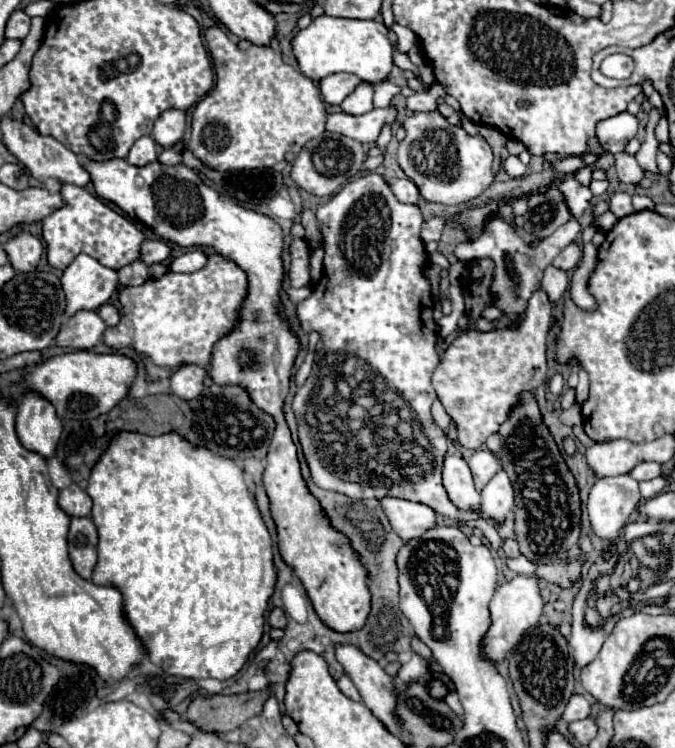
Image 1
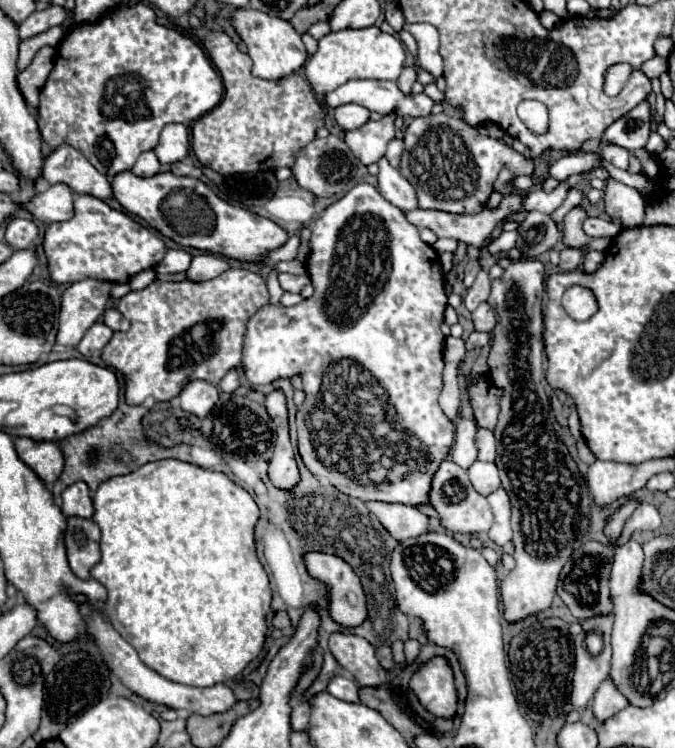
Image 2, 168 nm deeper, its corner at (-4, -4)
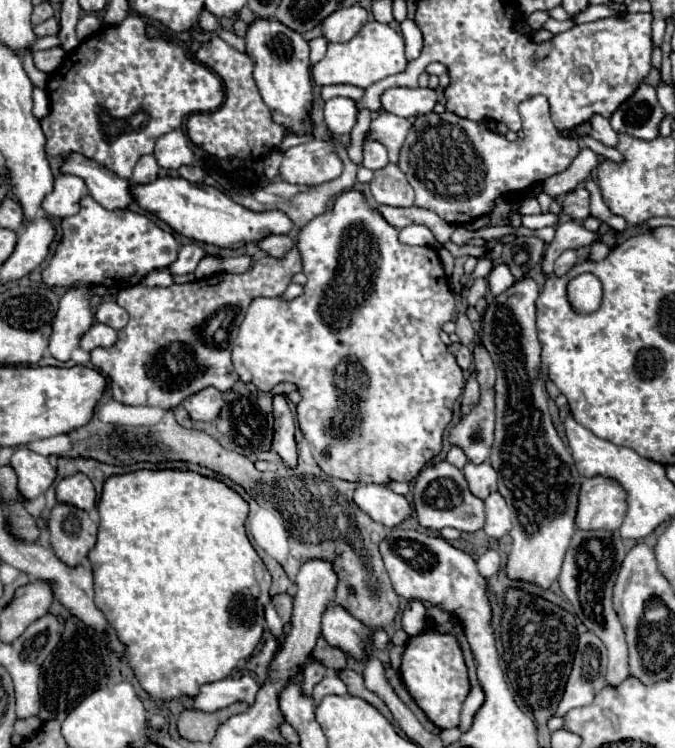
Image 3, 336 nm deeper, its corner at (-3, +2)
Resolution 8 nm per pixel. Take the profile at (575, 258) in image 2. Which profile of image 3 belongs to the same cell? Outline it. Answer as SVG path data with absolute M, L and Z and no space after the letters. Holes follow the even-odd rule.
M565 251L559 255L559 259L555 261L555 277L563 277L569 273L569 269L577 263L577 255L575 251Z

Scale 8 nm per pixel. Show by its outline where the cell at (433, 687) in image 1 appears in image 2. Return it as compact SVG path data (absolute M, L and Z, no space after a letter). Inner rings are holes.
M434 657L428 663L420 665L418 673L410 679L410 687L432 715L456 715L458 695L454 687L454 677L450 665L442 657Z

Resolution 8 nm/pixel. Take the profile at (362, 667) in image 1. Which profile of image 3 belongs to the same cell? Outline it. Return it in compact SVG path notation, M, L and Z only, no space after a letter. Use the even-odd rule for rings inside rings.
M329 605L323 611L321 635L329 645L343 649L359 661L367 657L367 633L363 629L363 623L341 605Z

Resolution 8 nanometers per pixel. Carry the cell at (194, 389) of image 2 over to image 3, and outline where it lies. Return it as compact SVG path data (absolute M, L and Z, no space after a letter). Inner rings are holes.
M209 387L209 389L203 389L201 393L185 399L183 407L191 415L191 419L213 421L219 417L219 411L223 407L223 395L221 395L221 391Z

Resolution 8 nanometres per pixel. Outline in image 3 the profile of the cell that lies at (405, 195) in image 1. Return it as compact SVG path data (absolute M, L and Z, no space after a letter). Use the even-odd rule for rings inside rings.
M389 163L385 169L377 169L371 183L371 195L377 203L381 205L391 205L391 207L411 207L413 205L413 187L405 179L405 173Z

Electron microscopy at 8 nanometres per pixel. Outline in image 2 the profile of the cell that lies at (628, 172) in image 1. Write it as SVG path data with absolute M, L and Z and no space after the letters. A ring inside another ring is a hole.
M602 143L600 145L602 149L602 155L608 163L612 163L614 167L618 169L628 169L628 161L630 161L630 151L622 149L622 147L614 147L614 145L608 145L608 143Z

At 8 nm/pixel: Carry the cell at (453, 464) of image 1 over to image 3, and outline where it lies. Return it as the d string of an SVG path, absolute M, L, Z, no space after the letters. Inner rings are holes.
M447 461L433 463L419 473L419 481L413 483L413 507L421 527L431 531L441 531L443 527L453 527L457 531L479 531L485 525L485 505L481 499L469 493L463 473Z

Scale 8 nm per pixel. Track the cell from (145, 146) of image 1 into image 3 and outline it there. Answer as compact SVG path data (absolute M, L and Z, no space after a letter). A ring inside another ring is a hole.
M145 155L141 157L141 161L135 165L133 169L133 175L131 175L131 183L135 185L145 185L145 183L151 183L159 177L159 165L155 161L153 155Z

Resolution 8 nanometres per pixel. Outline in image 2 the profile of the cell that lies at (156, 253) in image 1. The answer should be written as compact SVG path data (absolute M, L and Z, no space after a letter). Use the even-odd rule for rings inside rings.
M168 249L164 259L154 267L156 273L180 273L180 271L186 271L188 265L190 265L190 259L192 255L186 253L184 249Z

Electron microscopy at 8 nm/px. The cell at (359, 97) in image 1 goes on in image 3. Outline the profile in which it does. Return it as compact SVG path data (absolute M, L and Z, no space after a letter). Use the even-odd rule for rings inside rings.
M335 97L325 103L325 123L333 135L345 135L351 133L355 121L357 121L357 107L353 99Z

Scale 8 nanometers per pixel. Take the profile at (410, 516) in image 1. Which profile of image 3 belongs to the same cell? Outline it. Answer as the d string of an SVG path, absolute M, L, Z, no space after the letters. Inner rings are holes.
M361 483L353 493L353 501L373 521L389 529L399 525L413 511L411 503L403 495L397 495L389 487L375 485L375 483L369 483L369 485Z

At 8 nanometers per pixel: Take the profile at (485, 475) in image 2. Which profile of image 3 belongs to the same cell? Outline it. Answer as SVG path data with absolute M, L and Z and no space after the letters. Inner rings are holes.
M465 463L463 475L465 475L467 483L469 483L471 493L475 497L479 497L479 499L487 499L489 493L497 491L497 473L489 463L485 463L485 465Z

